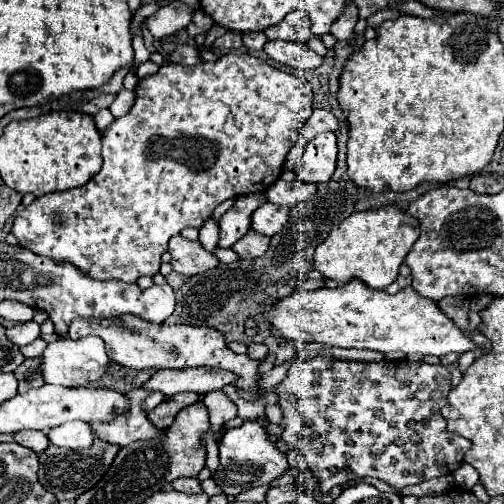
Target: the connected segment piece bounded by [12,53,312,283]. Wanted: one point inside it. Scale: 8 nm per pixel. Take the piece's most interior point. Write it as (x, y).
(196, 136)

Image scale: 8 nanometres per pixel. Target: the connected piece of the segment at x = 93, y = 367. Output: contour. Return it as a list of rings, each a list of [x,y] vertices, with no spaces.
[[[88,335],[84,339],[58,339],[54,343],[48,343],[46,351],[42,353],[44,363],[42,363],[42,375],[44,381],[50,385],[60,385],[60,387],[82,387],[88,383],[98,381],[108,365],[108,353],[104,349],[104,341],[96,335]]]

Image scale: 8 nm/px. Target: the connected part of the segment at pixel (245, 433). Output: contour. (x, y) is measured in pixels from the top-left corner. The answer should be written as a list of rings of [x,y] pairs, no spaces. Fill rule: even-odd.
[[[244,421],[242,427],[228,429],[220,441],[220,467],[214,481],[224,489],[226,495],[238,495],[252,487],[268,485],[272,479],[280,477],[288,469],[288,457],[270,439],[264,425],[258,421]]]

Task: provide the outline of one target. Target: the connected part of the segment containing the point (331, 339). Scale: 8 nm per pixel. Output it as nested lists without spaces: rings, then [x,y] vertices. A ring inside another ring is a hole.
[[[354,279],[342,287],[294,291],[282,297],[268,309],[268,321],[284,339],[298,343],[318,341],[328,347],[372,349],[380,353],[402,351],[420,355],[446,355],[476,349],[476,343],[458,329],[458,325],[438,307],[436,301],[420,297],[412,287],[388,295],[386,291],[370,289],[364,281]]]

